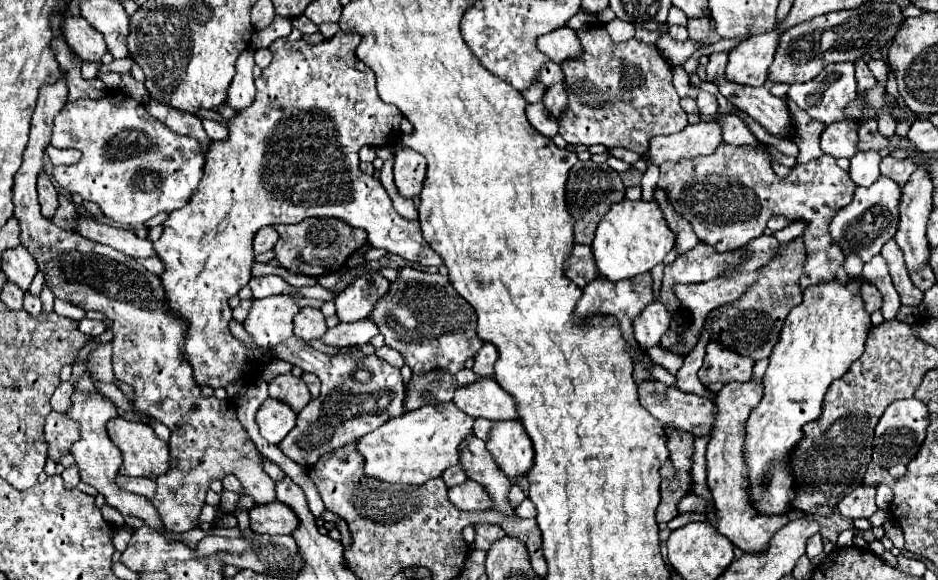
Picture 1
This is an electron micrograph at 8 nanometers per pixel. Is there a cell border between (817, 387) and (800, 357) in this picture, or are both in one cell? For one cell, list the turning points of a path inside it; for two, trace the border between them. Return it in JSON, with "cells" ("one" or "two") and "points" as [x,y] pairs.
{"cells":"one","points":[[807,369]]}

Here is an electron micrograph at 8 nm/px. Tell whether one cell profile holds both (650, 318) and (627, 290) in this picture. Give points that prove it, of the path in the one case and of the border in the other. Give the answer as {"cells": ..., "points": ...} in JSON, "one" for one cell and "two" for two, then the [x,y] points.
{"cells":"two","points":[[645,351],[640,350],[640,345],[635,339],[633,321],[654,300]]}

